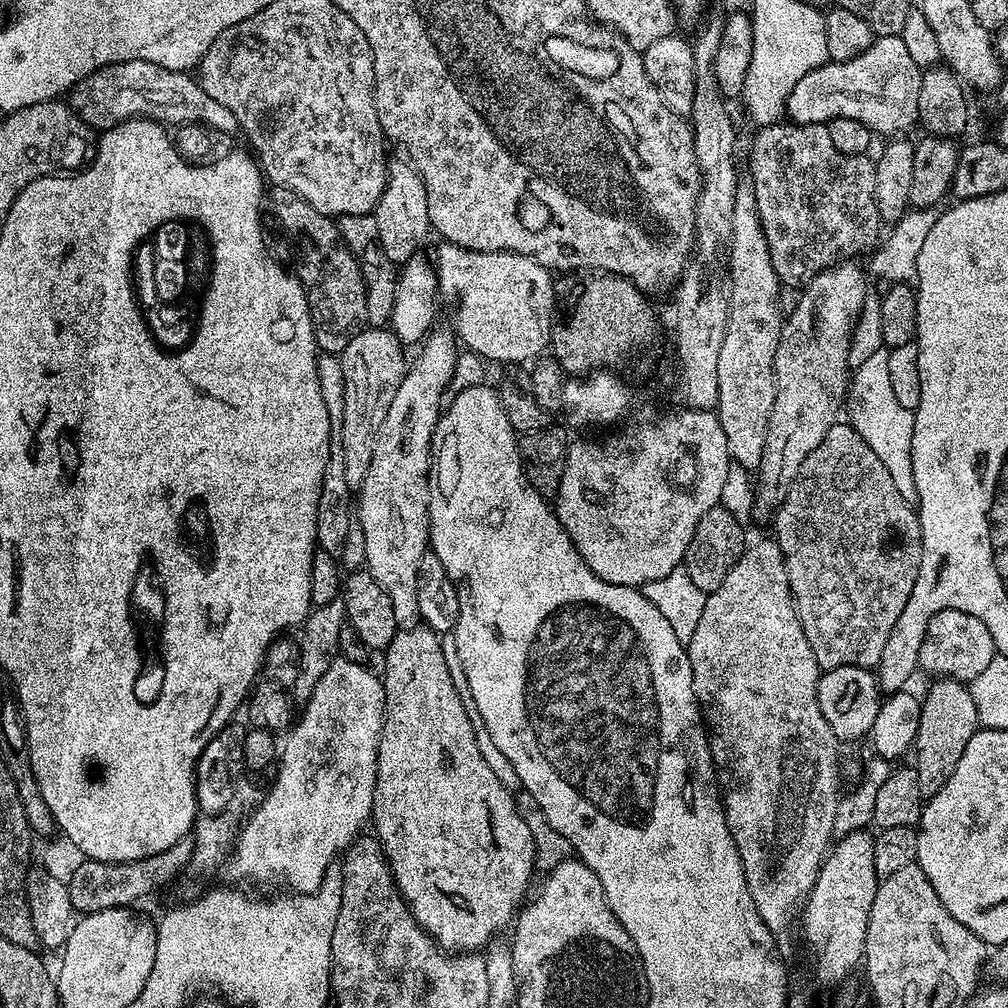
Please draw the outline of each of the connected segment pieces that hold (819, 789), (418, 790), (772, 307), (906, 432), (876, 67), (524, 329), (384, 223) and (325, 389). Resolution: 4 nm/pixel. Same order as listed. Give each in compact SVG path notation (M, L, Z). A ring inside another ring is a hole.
M775 539L760 540L757 544L749 543L733 566L731 576L722 581L722 586L718 586L718 590L707 593L702 619L698 621L694 638L690 638L686 647L690 658L690 670L694 678L694 694L700 703L702 719L708 733L708 745L712 751L712 762L716 766L716 779L724 801L724 817L730 826L730 834L738 846L738 854L742 858L746 886L750 890L750 898L754 898L754 906L762 922L766 922L766 926L772 933L780 934L783 928L791 926L795 916L797 919L802 905L816 885L820 866L833 839L834 818L838 814L842 789L840 789L840 752L836 749L838 741L834 730L830 730L830 725L826 723L826 718L822 718L822 710L818 710L818 682L822 669L818 666L814 658L814 650L804 633L800 612L796 608L795 600L792 599L784 555L776 545ZM735 580L736 592L740 595L740 600L732 600L732 587Z
M427 626L401 627L383 656L384 725L380 731L374 802L370 817L371 827L376 827L375 839L379 840L384 848L384 856L388 860L392 877L396 879L396 885L404 895L408 909L414 914L416 921L423 926L424 931L445 952L463 954L487 949L499 937L496 935L504 927L507 929L513 923L514 917L519 913L529 895L528 883L531 882L532 872L534 873L536 868L536 847L530 834L530 824L525 822L522 814L516 809L515 795L498 780L497 775L490 770L489 763L482 756L482 750L478 750L478 738L474 738L474 726L470 726L470 717L466 715L466 706L462 706L462 698L458 698L458 690L454 690L454 678L450 678L450 669L446 667L446 654L442 654L438 633Z
M748 172L737 177L731 232L728 256L730 299L726 331L718 352L716 413L726 436L729 457L744 469L754 470L759 467L765 449L769 414L774 404L773 362L781 338L784 312L778 304L782 285L770 258L769 243L758 218L753 178Z
M877 346L857 368L855 365L846 397L846 420L862 438L862 442L866 442L866 446L870 446L874 454L878 454L878 459L882 461L882 466L886 466L898 494L902 494L908 504L915 505L918 501L918 490L914 486L912 439L916 414L913 409L898 402L894 389L890 386L888 354L889 349Z
M901 35L876 36L872 45L862 54L849 60L833 60L806 74L790 92L786 116L793 124L827 124L834 118L855 118L866 125L873 134L884 135L884 138L896 138L913 123L917 123L918 90L922 86L922 67L910 58Z
M440 242L437 243L437 245L434 268L438 292L443 299L445 296L446 299L453 300L453 302L456 303L456 328L454 327L454 332L458 337L459 343L463 345L467 351L475 352L477 356L488 362L491 362L491 360L497 360L500 364L526 363L525 365L529 362L535 361L541 354L549 351L552 342L552 317L556 311L554 276L549 269L542 267L538 262L534 262L534 258L523 256L517 252L472 252L469 248L463 248L457 244Z
M389 159L388 181L382 190L382 198L376 204L374 214L378 218L380 248L392 264L402 266L421 251L424 239L430 236L430 225L426 210L426 186L413 164L407 159L399 159Z
M320 352L316 358L318 386L322 390L322 402L326 402L326 414L330 414L330 462L326 462L326 474L322 482L322 494L318 498L318 522L316 523L316 547L322 552L338 554L342 550L347 532L354 521L354 490L346 486L346 470L342 466L342 414L344 413L344 383L342 362L339 355Z

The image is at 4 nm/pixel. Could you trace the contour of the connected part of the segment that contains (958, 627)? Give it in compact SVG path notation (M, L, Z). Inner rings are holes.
M957 608L942 610L934 614L926 626L926 638L922 638L919 667L929 672L932 678L947 678L970 682L990 666L990 662L998 655L994 646L994 638L990 638L990 630L974 618L974 614L966 614Z

